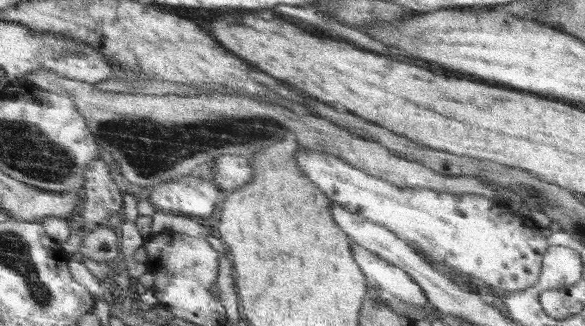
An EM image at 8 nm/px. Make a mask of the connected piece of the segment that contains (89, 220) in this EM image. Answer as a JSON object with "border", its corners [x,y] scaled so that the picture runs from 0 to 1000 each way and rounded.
{"border":[[[164,485],[147,528],[149,617],[135,644],[135,699],[130,718],[121,718],[118,736],[106,742],[108,761],[118,779],[135,773],[140,736],[162,693],[183,690],[214,635],[210,592],[190,546],[190,512],[176,491]]]}

